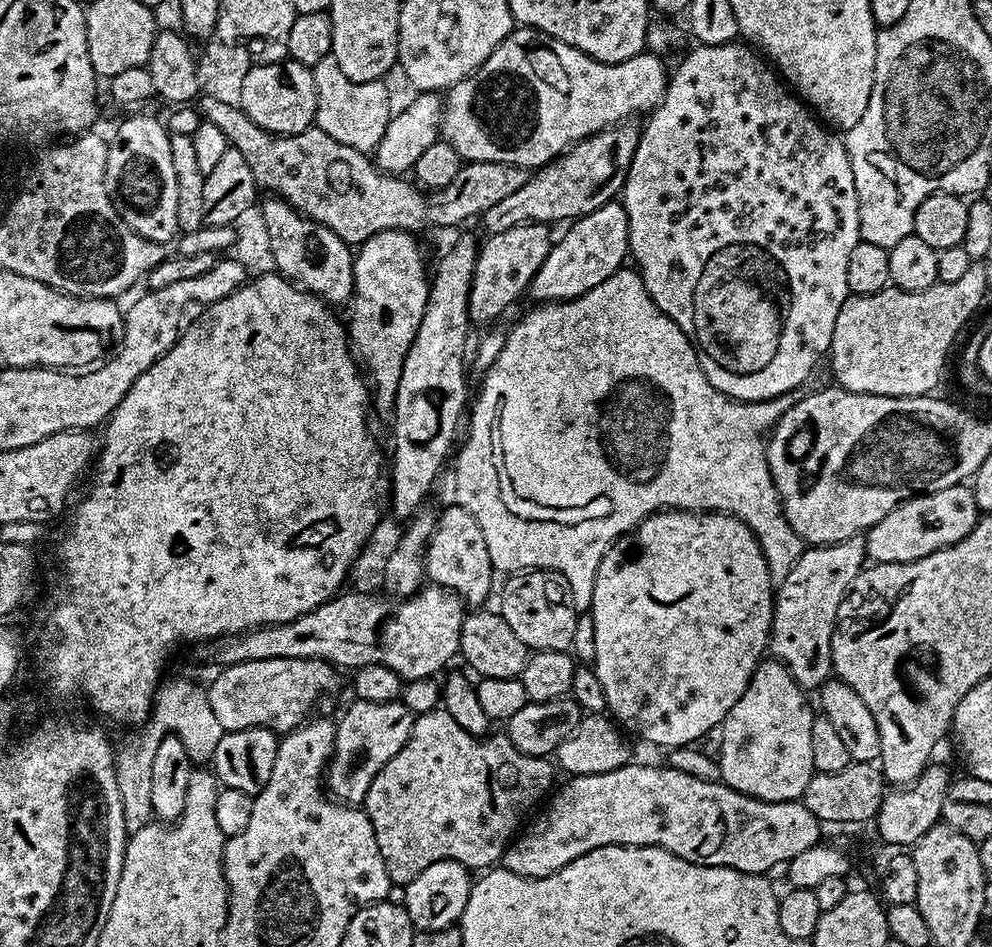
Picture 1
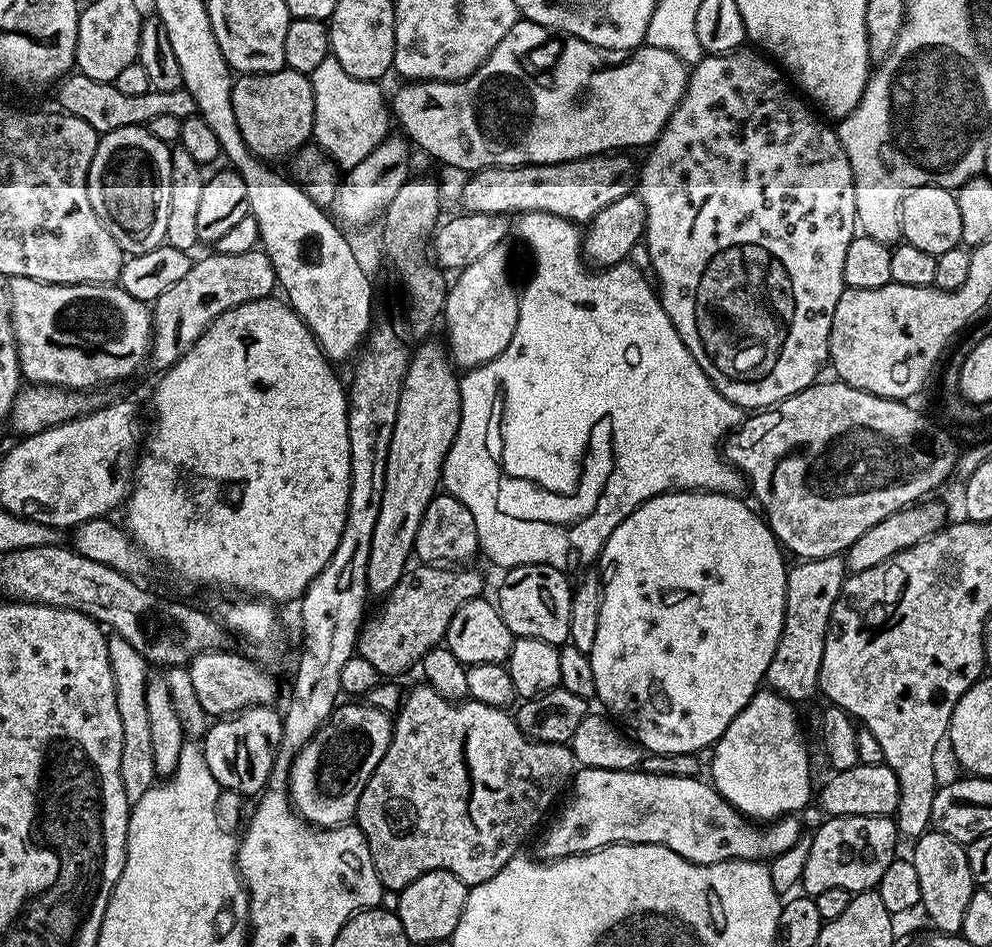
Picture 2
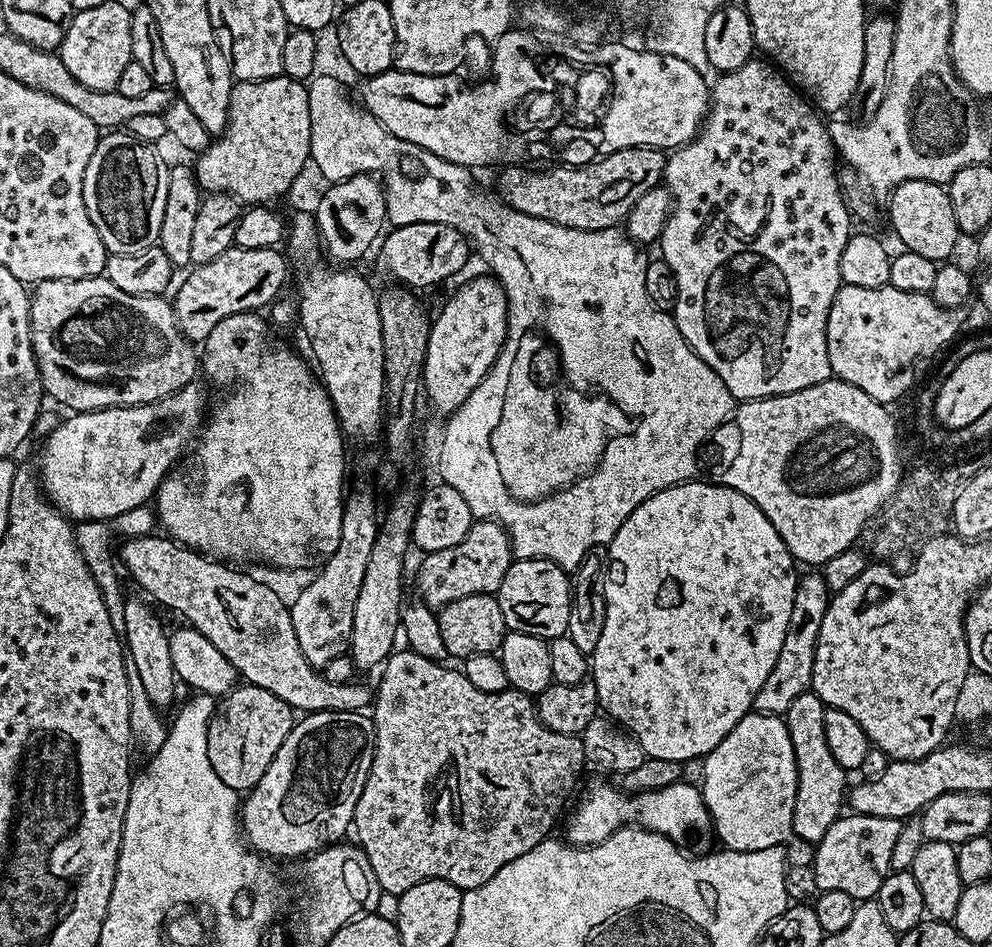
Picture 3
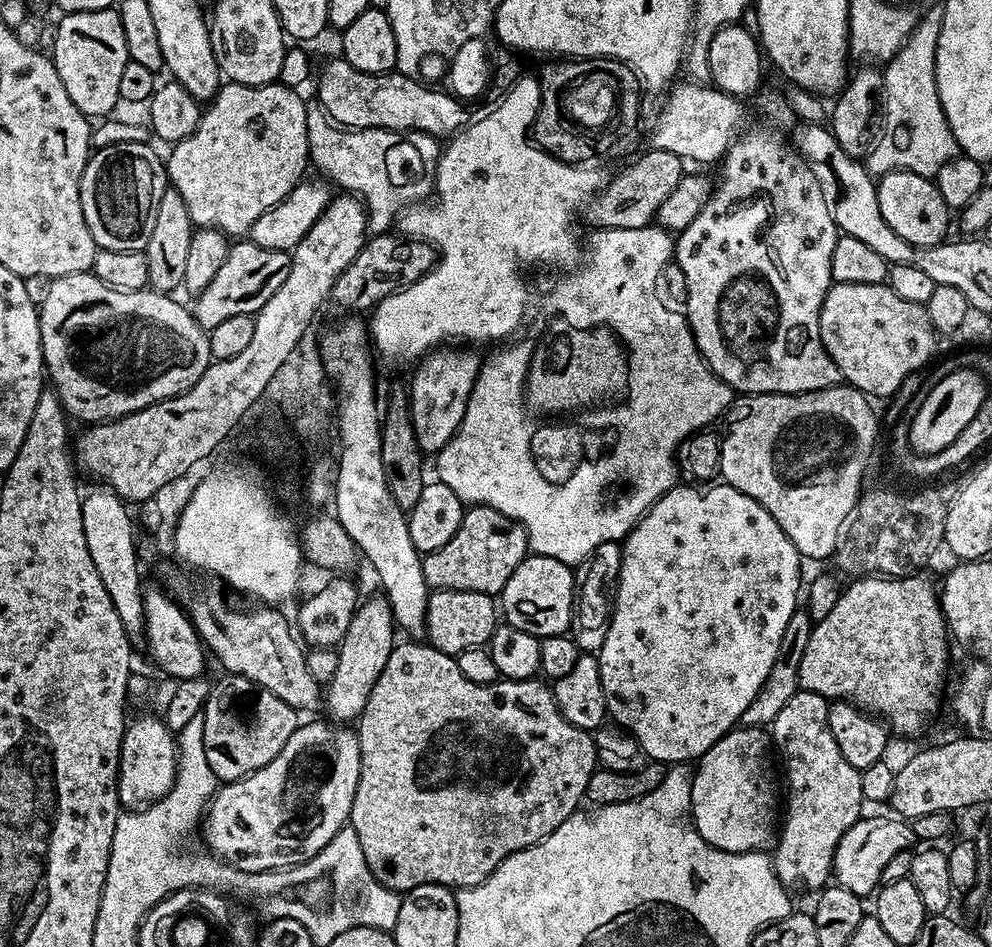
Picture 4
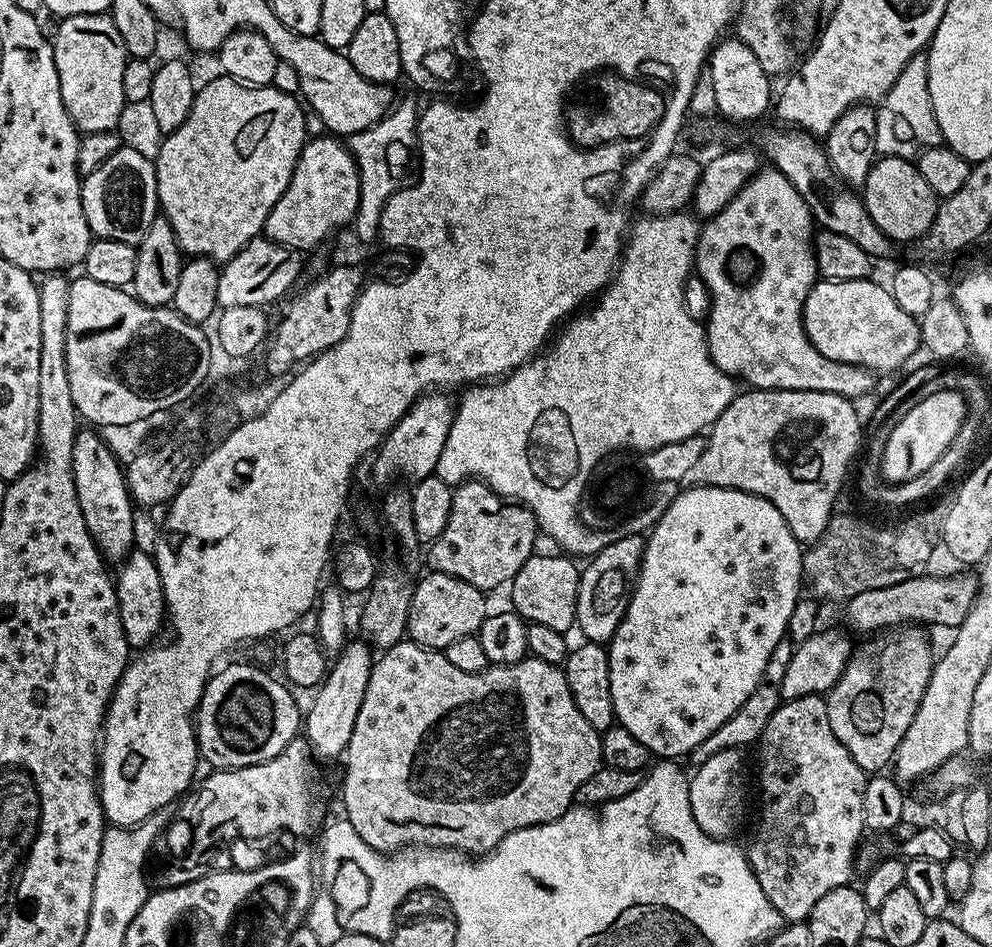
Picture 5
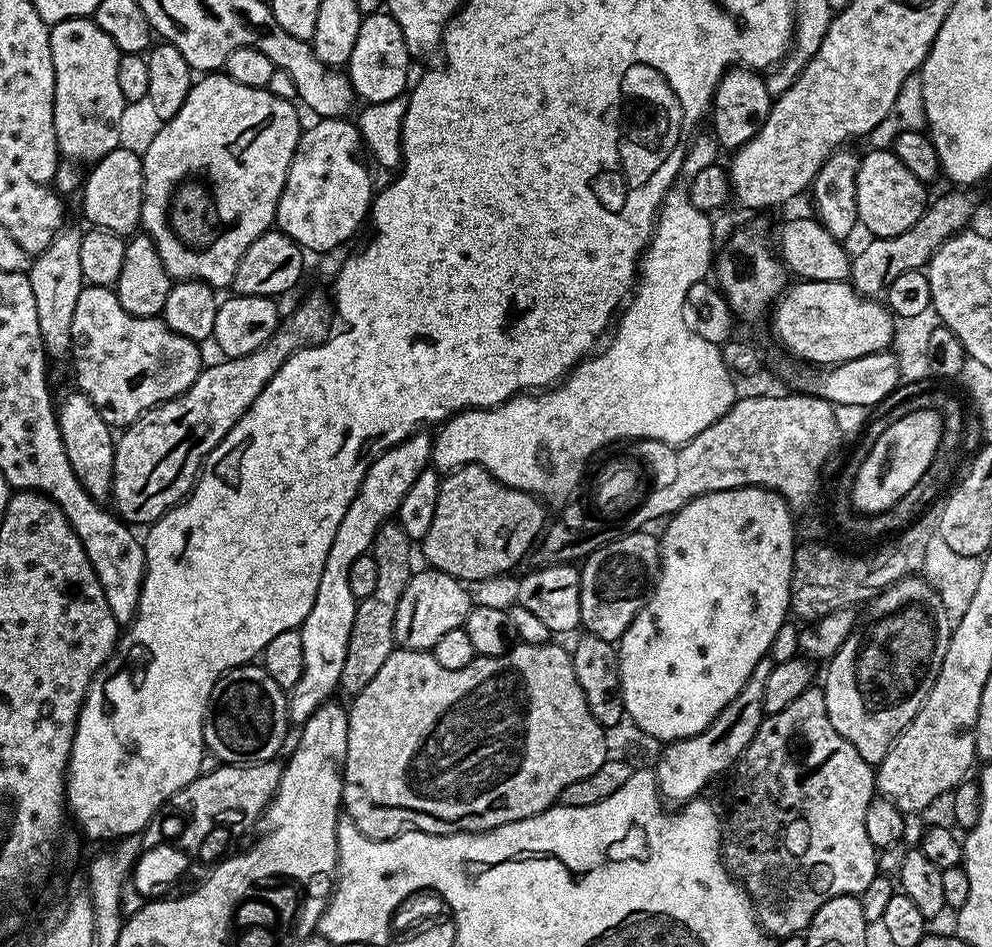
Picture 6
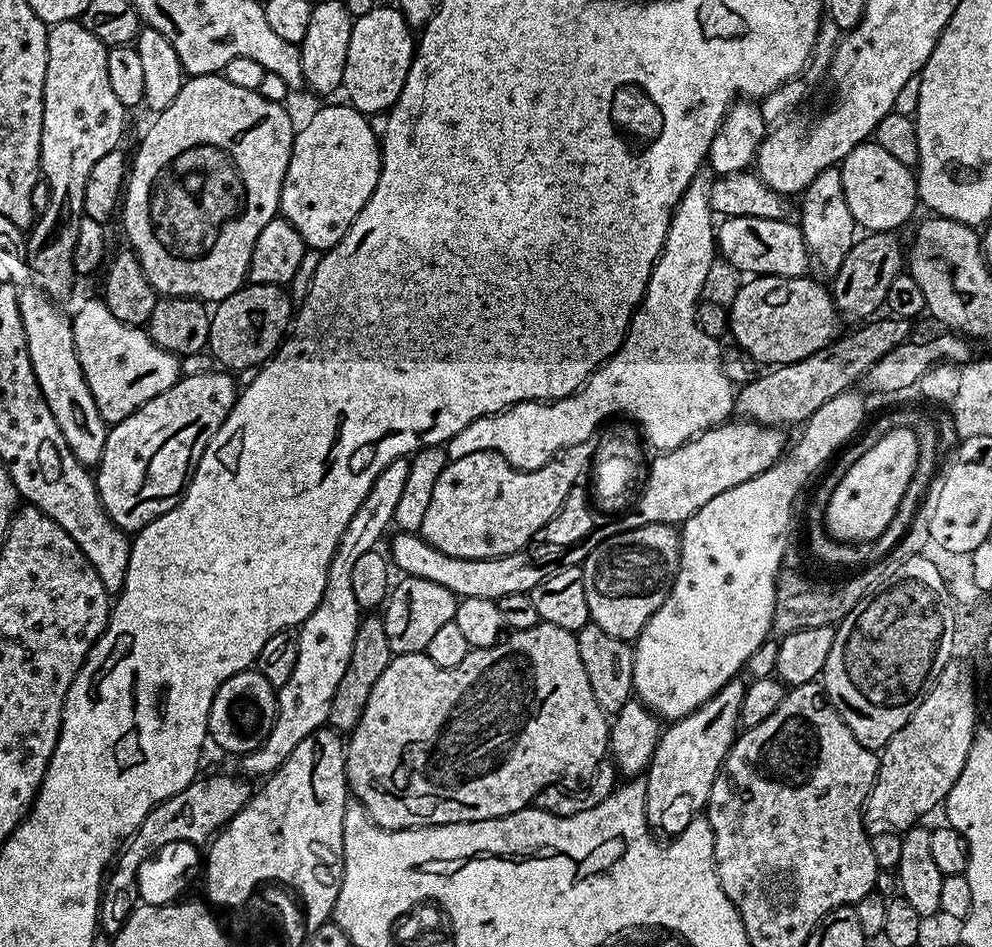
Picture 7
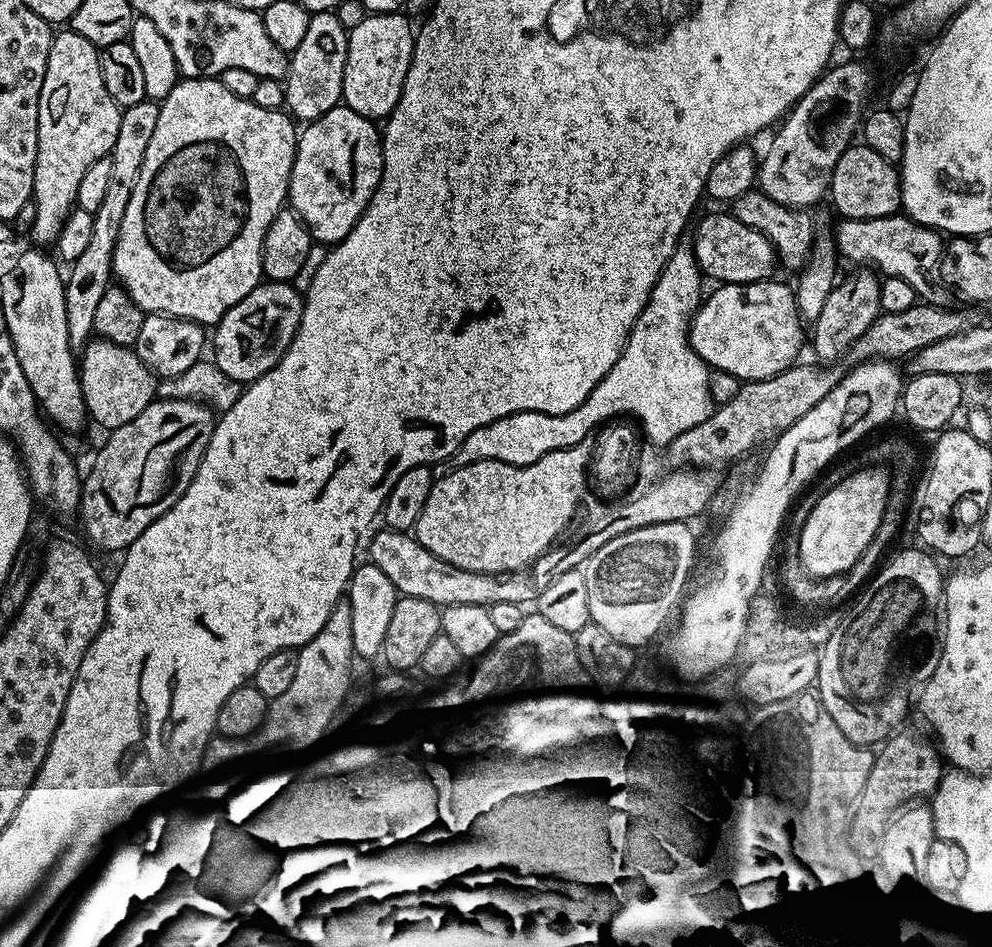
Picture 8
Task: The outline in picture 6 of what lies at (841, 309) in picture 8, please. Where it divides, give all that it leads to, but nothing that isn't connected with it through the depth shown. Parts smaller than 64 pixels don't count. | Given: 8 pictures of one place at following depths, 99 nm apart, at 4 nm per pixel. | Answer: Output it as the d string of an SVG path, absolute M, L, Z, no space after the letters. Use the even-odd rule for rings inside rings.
M952 190L945 196L940 196L931 201L925 207L922 218L910 226L910 230L902 230L902 234L893 236L878 236L869 239L869 244L852 256L852 274L850 283L861 296L876 298L881 295L894 278L907 272L921 271L927 265L928 260L942 246L942 242L965 231L976 212L976 196L972 190ZM936 200L936 201L935 201ZM880 292L880 293L879 293Z

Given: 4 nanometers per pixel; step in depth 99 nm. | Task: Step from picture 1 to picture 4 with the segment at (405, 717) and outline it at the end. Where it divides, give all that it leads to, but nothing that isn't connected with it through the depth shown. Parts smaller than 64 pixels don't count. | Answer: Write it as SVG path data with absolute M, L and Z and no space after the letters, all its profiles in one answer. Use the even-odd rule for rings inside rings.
M324 720L301 723L294 734L286 738L286 746L282 746L266 766L241 780L230 780L217 787L202 821L202 840L204 832L203 843L225 864L239 865L240 856L244 856L243 863L252 870L275 870L304 864L322 851L336 837L338 830L349 823L354 790L358 790L358 774L362 770L360 738L355 727Z

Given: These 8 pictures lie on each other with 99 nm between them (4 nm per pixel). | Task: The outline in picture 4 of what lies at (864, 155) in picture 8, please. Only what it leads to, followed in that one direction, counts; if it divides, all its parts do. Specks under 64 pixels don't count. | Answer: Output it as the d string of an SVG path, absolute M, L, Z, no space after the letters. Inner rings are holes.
M885 172L879 177L876 193L878 210L882 210L882 218L886 218L886 226L890 226L894 234L906 238L906 242L915 248L929 248L944 243L949 235L950 209L929 177L913 172Z

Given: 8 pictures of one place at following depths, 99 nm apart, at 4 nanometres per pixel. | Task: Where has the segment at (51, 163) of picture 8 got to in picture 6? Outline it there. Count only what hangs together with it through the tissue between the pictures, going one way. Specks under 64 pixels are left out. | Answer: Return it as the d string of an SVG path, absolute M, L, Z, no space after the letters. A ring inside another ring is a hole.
M74 18L53 24L48 37L50 58L54 62L54 130L60 155L75 162L98 161L120 147L119 130L126 124L126 101L118 87L118 62L122 55L120 48L114 38L110 38L110 34L106 34L106 30L102 30L102 26L98 26L92 18ZM65 226L46 246L46 250L35 253L26 275L30 290L34 290L34 310L38 310L38 330L42 330L44 354L49 361L68 360L72 355L72 323L74 306L78 306L78 294L85 288L80 265L81 229Z

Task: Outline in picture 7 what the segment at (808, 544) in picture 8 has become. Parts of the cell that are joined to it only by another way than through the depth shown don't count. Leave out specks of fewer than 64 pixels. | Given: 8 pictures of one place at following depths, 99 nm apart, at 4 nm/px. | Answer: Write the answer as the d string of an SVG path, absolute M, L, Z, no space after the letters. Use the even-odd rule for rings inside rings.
M895 428L878 438L878 442L854 462L842 482L834 486L824 511L824 527L828 535L849 544L863 544L878 538L878 534L890 526L890 518L894 518L894 510L898 510L906 486L910 486L910 478L914 478L919 457L920 437L908 428Z

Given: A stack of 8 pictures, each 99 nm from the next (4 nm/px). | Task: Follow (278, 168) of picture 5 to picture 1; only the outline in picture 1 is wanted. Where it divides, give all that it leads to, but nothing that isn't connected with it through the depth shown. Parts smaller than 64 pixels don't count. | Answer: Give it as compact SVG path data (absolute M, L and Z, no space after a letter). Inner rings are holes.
M294 59L275 60L269 64L253 63L242 78L240 108L262 130L279 136L298 134L313 127L316 119L316 83L312 68Z

